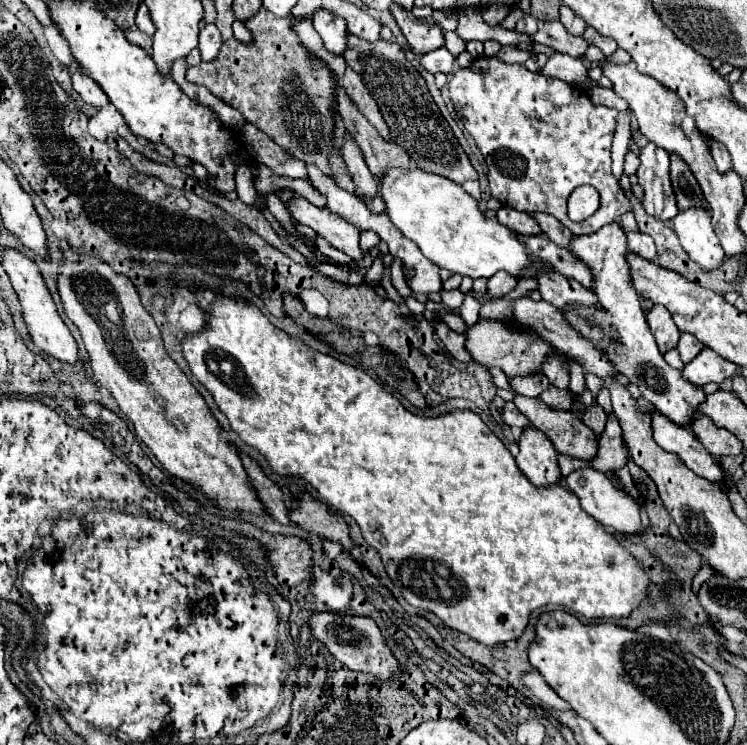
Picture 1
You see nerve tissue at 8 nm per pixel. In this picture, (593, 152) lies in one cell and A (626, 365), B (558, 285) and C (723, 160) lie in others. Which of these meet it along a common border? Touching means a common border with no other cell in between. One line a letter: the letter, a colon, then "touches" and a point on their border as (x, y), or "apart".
A: touches (596, 230)
B: apart
C: apart

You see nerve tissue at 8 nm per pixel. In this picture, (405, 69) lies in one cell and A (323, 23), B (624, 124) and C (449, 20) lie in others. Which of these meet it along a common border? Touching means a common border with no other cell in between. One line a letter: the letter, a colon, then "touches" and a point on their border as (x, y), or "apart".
A: touches (346, 43)
B: apart
C: apart

